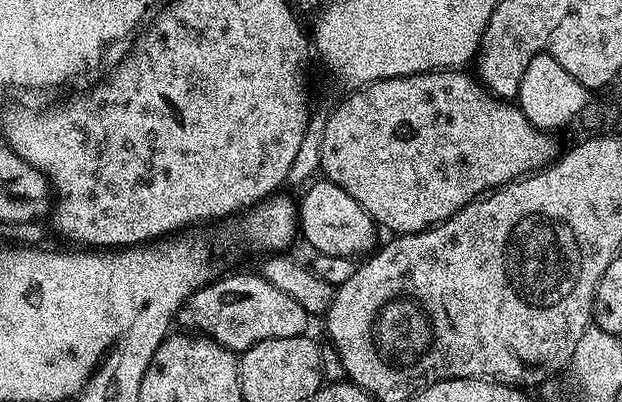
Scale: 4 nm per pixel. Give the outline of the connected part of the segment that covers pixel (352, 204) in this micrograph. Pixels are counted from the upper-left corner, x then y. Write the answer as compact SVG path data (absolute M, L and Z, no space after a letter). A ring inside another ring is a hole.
M320 178L309 183L303 192L304 197L298 200L298 228L302 240L304 236L305 242L313 248L313 253L360 258L377 247L376 221L360 203L350 198L350 194L346 194L346 190L342 190L342 186L330 179Z

